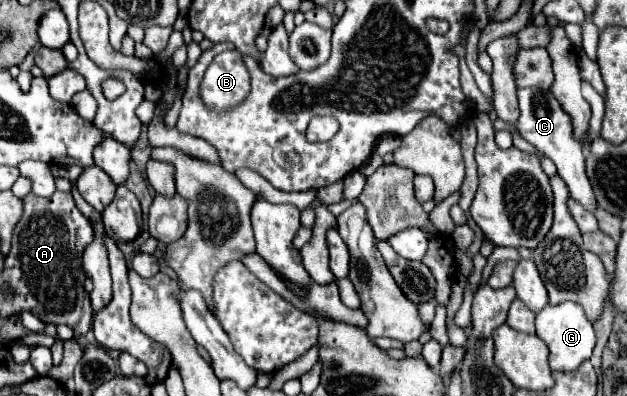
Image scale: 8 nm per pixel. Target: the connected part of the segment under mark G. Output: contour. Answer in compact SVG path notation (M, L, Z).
M564 302L558 306L546 304L544 310L540 314L536 314L536 336L540 340L544 340L544 344L550 350L550 368L568 372L568 370L576 370L584 360L588 360L592 356L592 350L596 346L596 334L592 324L588 322L588 318L584 316L584 310L580 308L580 304L574 302Z

